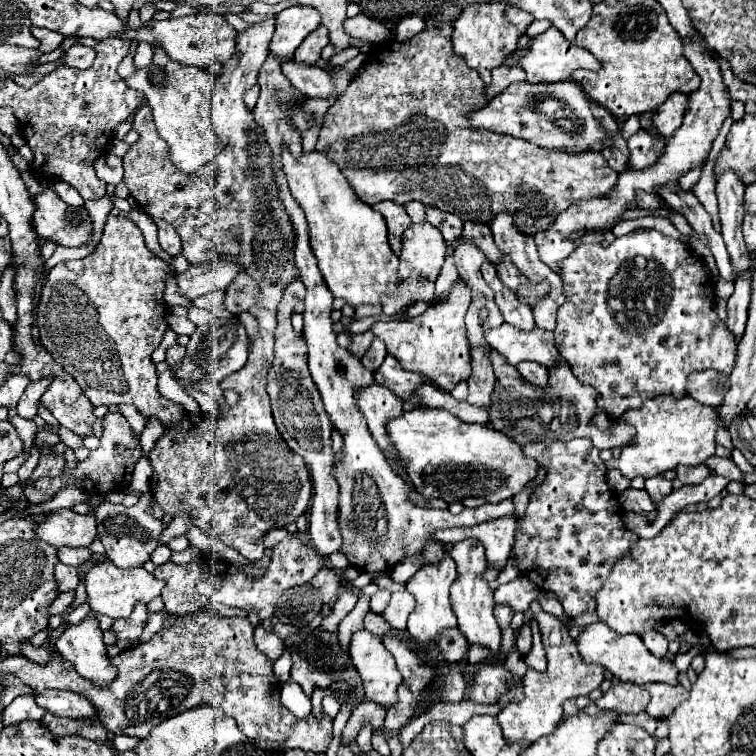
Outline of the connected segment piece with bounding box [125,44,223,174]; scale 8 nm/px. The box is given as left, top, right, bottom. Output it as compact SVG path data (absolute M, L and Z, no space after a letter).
M153 44L153 60L145 68L137 68L127 80L127 86L145 94L153 110L159 136L171 148L171 162L185 174L193 174L201 164L213 160L221 152L219 138L211 124L211 94L215 76L209 70L185 66L171 60L159 44Z

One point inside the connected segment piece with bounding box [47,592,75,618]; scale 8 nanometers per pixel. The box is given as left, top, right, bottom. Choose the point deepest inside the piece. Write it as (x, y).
(59, 605)

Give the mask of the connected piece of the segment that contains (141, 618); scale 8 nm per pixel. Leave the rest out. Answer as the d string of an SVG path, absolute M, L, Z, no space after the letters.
M137 604L127 620L115 620L111 624L111 630L119 640L137 640L143 632L143 624L147 622L147 606Z

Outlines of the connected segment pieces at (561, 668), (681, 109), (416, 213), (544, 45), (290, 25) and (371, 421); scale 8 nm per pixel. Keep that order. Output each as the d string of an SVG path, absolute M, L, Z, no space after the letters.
M537 600L530 604L530 610L533 612L533 618L541 632L541 642L543 642L545 656L547 656L547 670L537 672L537 670L529 668L521 680L525 698L517 704L507 704L497 714L503 736L511 742L517 742L517 740L533 742L541 736L551 734L555 730L555 726L561 722L563 702L569 698L575 698L575 696L587 696L589 692L597 690L603 680L603 672L605 672L605 668L599 664L583 662L583 658L579 656L579 650L577 650L577 640L573 640L569 636L569 628L563 620L543 612Z
M671 94L665 104L661 104L655 112L653 112L653 124L659 132L659 136L663 138L671 138L673 132L681 126L683 122L683 114L687 110L687 96L685 94Z
M409 202L405 206L405 210L411 216L411 222L423 222L425 220L425 206L421 202Z
M549 28L547 32L535 36L531 42L531 50L527 52L525 58L519 60L519 64L527 72L529 82L563 82L577 68L585 68L585 70L599 70L601 68L599 60L591 52L579 48L575 42L569 42L557 28Z
M293 6L277 14L275 18L275 34L269 44L269 50L279 58L291 58L297 46L321 24L319 12L307 6Z
M373 384L367 390L359 392L359 408L363 412L363 416L367 418L369 430L373 434L373 438L377 440L379 448L385 452L385 456L393 462L399 460L399 456L395 456L395 452L391 452L391 440L387 440L387 420L391 420L391 416L399 416L399 412L403 412L403 402L385 386Z

